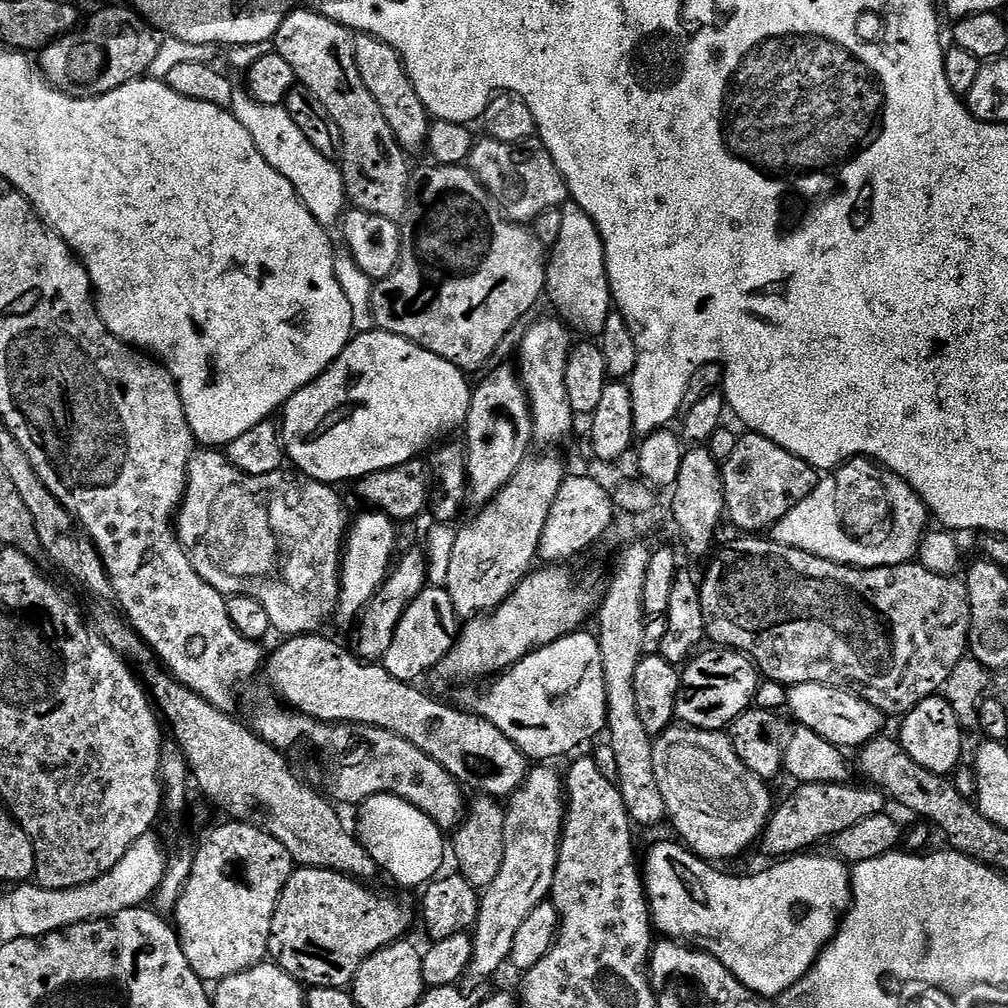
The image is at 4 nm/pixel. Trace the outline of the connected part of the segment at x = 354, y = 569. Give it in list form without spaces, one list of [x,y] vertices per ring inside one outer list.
[[[364,510],[357,520],[355,517],[351,521],[340,570],[339,619],[352,620],[355,616],[357,619],[375,598],[376,591],[388,579],[388,573],[397,555],[396,528],[397,521],[391,520],[386,513],[375,510]]]

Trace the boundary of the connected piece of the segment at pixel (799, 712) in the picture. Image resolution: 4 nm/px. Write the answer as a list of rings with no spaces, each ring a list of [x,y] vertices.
[[[800,683],[793,685],[787,692],[788,706],[795,721],[843,750],[864,747],[885,729],[885,713],[849,689],[822,683]]]

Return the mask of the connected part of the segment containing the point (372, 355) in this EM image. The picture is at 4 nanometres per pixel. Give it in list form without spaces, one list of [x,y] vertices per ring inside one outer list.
[[[373,330],[353,335],[352,339],[348,341],[348,345],[342,350],[340,357],[317,380],[312,380],[302,390],[298,390],[288,399],[288,403],[284,405],[282,409],[282,415],[284,415],[282,439],[287,459],[290,461],[290,464],[293,464],[300,471],[297,473],[303,474],[307,479],[317,480],[323,484],[331,484],[333,486],[340,486],[343,480],[355,482],[375,472],[381,472],[394,466],[402,466],[406,462],[417,459],[423,453],[420,451],[423,448],[430,447],[440,435],[448,436],[455,428],[463,429],[467,425],[470,406],[472,405],[472,393],[474,391],[473,385],[468,385],[467,379],[469,380],[469,377],[463,368],[446,362],[446,358],[438,358],[438,354],[434,354],[430,350],[426,350],[398,334]]]

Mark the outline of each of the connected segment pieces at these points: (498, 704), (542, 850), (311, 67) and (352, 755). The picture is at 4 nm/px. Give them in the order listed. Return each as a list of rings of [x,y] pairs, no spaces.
[[[588,630],[572,632],[558,638],[537,652],[522,658],[507,672],[501,672],[491,681],[485,696],[480,696],[474,705],[478,716],[485,716],[491,724],[498,726],[518,750],[522,750],[529,761],[552,762],[555,756],[564,756],[575,748],[592,740],[608,726],[608,694],[606,692],[606,674],[602,668],[602,650],[600,641]]]
[[[546,764],[535,765],[522,787],[508,802],[506,812],[506,854],[498,878],[485,889],[479,918],[474,925],[472,961],[469,973],[478,978],[494,975],[511,957],[514,936],[522,922],[551,895],[560,842],[566,819],[563,777]]]
[[[305,6],[297,12],[292,12],[281,19],[274,41],[276,52],[286,62],[290,62],[290,70],[294,70],[297,81],[303,87],[310,89],[326,110],[330,110],[330,118],[340,131],[340,173],[344,176],[344,189],[348,195],[348,204],[353,209],[378,214],[382,218],[396,220],[405,215],[410,204],[410,167],[409,157],[396,140],[394,130],[390,130],[390,122],[386,122],[386,114],[382,114],[382,106],[366,90],[366,82],[362,82],[362,74],[358,74],[358,62],[354,58],[356,41],[349,29],[342,27],[338,22],[326,18],[321,12]]]
[[[271,699],[262,701],[249,716],[246,716],[248,727],[262,742],[266,742],[278,752],[287,753],[288,748],[302,743],[303,740],[314,751],[320,752],[321,785],[319,784],[319,787],[333,801],[339,802],[341,805],[344,803],[359,806],[372,795],[396,795],[398,798],[413,803],[424,814],[430,815],[440,829],[456,830],[464,823],[466,819],[465,789],[442,765],[434,762],[434,758],[422,754],[422,750],[418,750],[418,746],[414,746],[406,738],[381,728],[374,728],[370,724],[326,724],[322,720],[315,720],[300,712],[289,710],[279,699]]]

